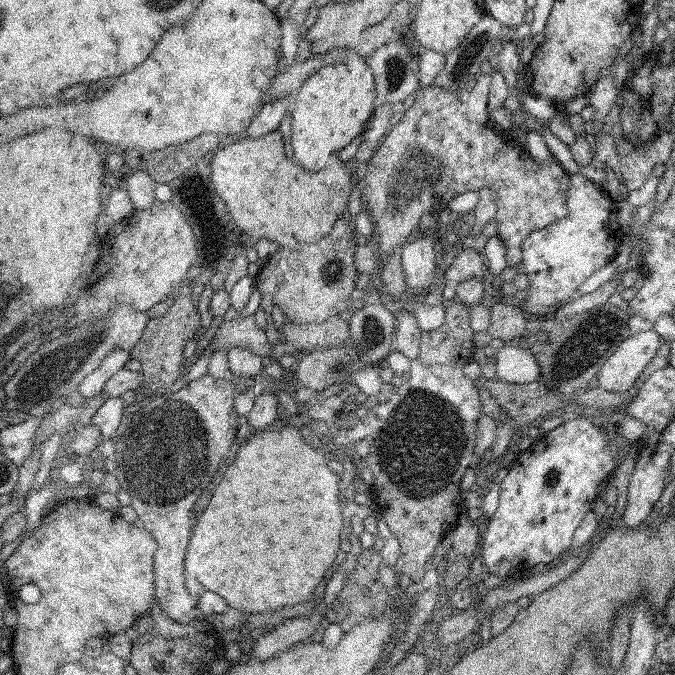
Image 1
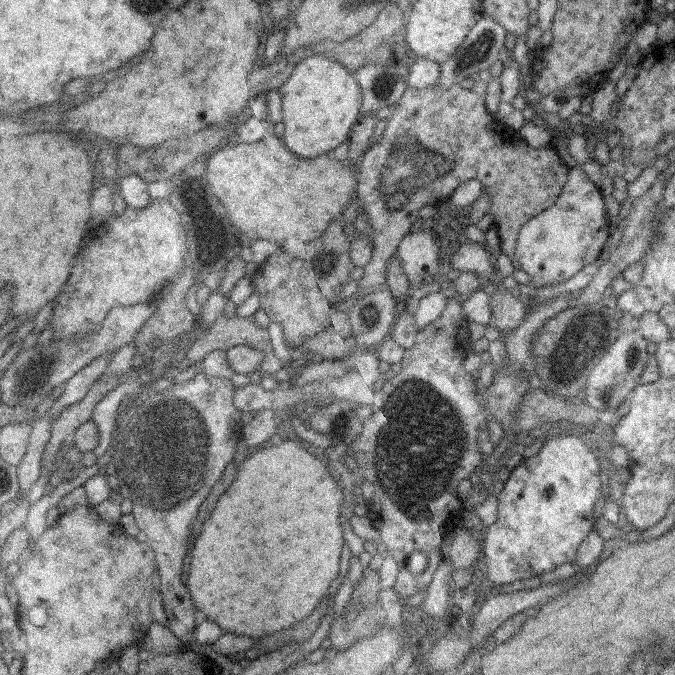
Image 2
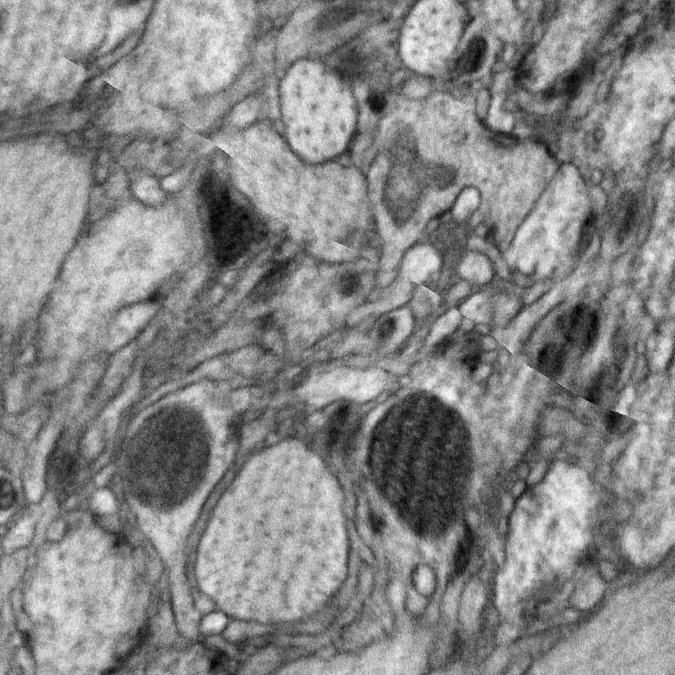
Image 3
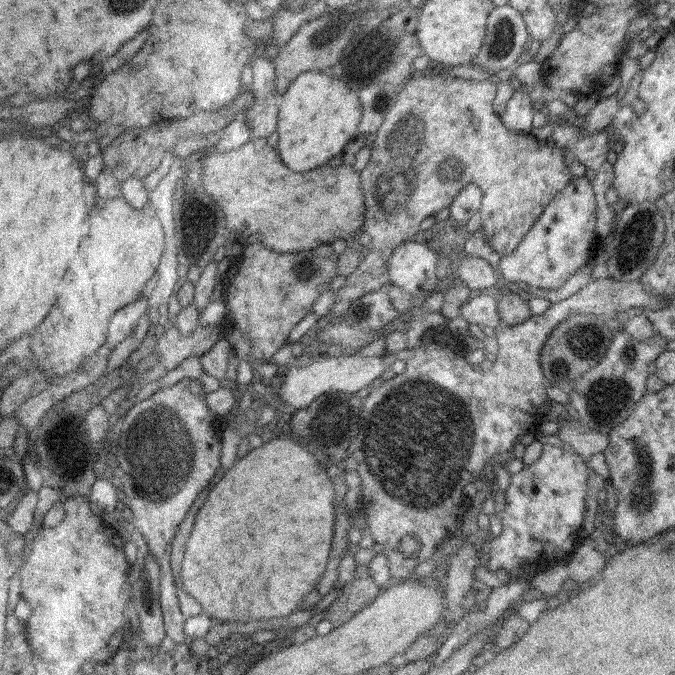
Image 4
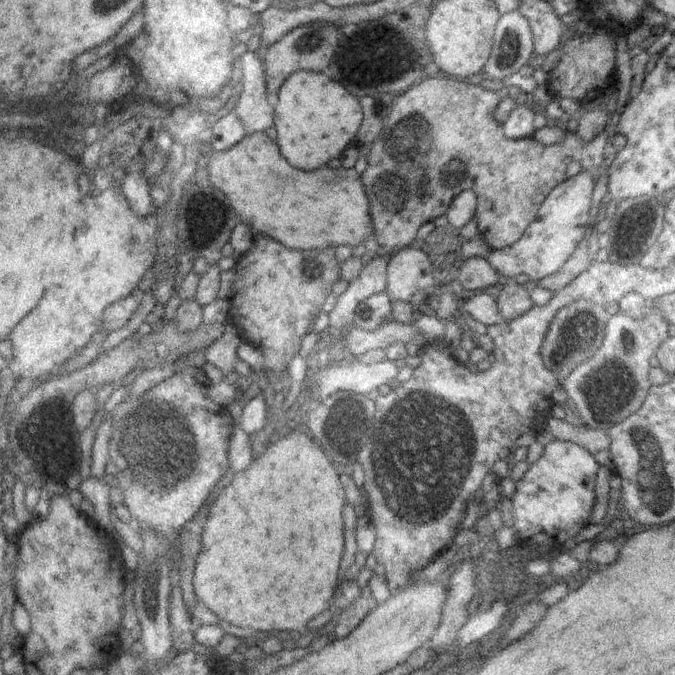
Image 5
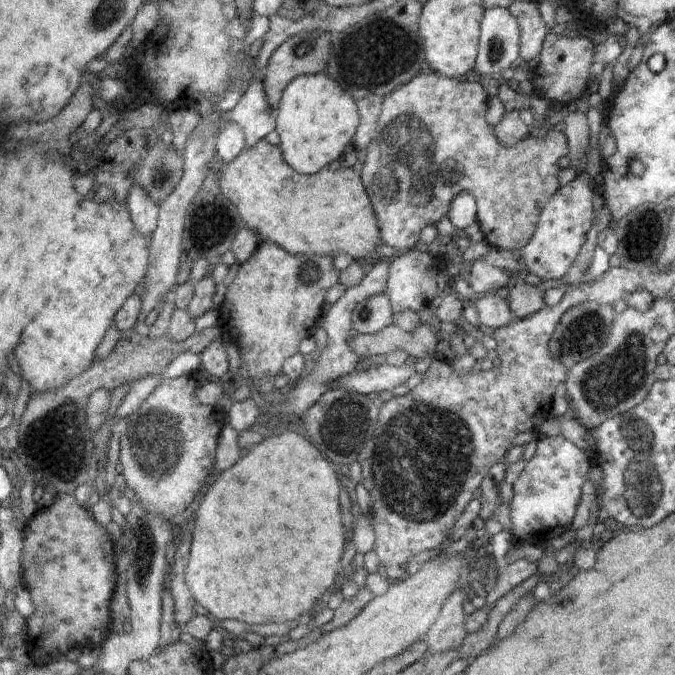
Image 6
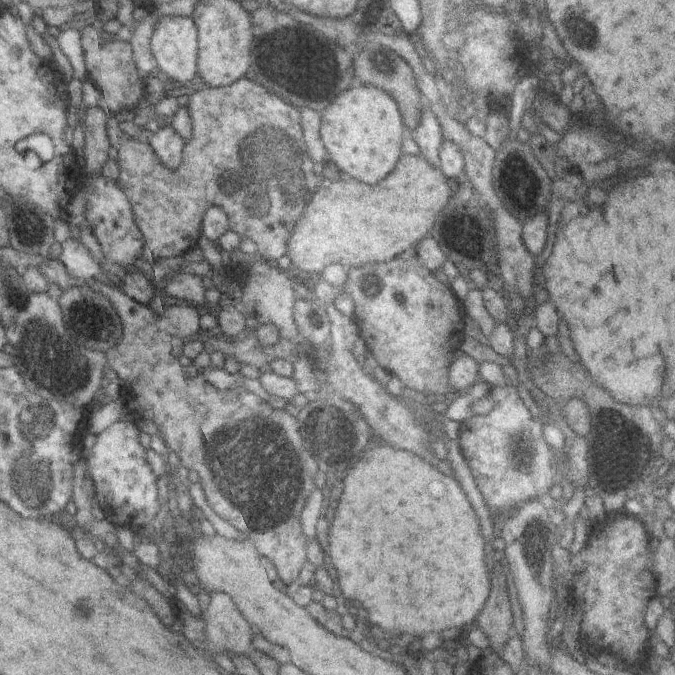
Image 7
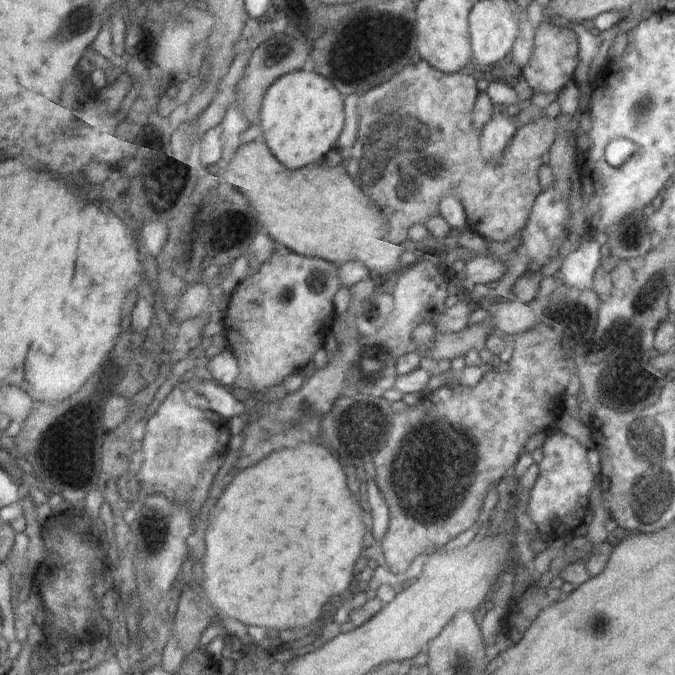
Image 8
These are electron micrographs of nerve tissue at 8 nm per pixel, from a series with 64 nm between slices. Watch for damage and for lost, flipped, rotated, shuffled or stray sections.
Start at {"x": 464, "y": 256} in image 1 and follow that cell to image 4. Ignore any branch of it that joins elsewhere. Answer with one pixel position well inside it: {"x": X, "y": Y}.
{"x": 477, "y": 274}

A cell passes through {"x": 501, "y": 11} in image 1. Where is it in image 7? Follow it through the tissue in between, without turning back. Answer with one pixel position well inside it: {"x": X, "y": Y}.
{"x": 144, "y": 31}

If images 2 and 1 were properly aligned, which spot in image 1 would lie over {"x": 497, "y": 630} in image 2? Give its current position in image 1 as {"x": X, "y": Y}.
{"x": 492, "y": 621}

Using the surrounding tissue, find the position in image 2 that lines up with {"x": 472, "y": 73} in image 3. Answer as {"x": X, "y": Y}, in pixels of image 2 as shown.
{"x": 483, "y": 64}

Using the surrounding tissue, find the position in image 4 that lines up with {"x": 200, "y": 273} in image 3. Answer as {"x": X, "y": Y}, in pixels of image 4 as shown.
{"x": 175, "y": 272}

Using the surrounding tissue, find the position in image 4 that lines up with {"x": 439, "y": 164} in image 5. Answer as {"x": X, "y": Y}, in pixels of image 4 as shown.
{"x": 438, "y": 159}

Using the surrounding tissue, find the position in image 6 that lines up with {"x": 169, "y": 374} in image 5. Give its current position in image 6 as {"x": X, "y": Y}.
{"x": 171, "y": 375}

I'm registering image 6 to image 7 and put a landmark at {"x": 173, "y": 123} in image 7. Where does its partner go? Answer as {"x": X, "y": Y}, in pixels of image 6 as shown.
{"x": 504, "y": 113}

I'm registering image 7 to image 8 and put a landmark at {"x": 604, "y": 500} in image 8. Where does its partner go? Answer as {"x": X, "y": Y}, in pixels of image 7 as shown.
{"x": 79, "y": 484}

